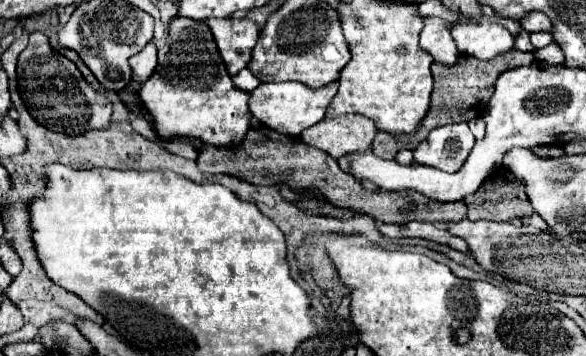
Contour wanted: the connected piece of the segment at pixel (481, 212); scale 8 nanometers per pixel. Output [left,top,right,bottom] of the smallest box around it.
[464,177,534,221]

